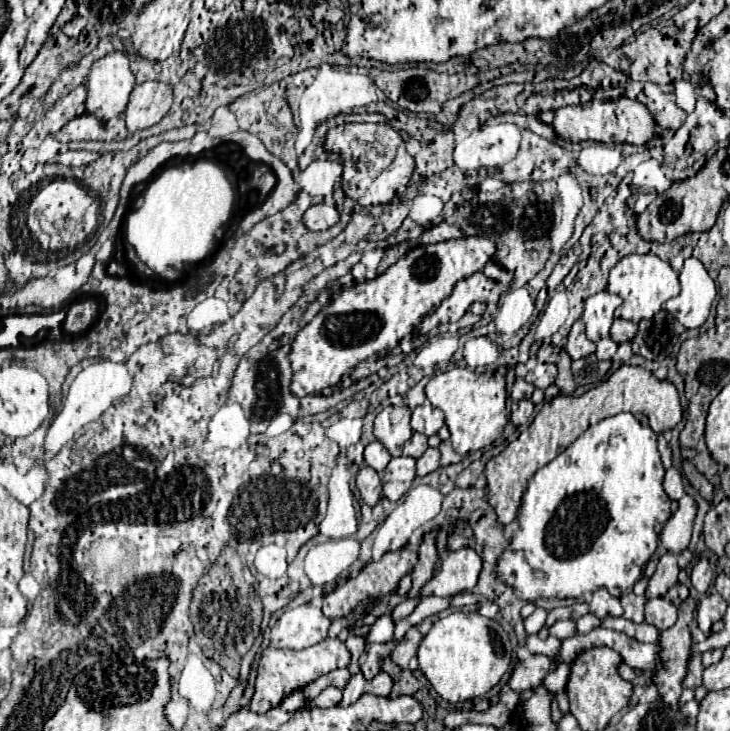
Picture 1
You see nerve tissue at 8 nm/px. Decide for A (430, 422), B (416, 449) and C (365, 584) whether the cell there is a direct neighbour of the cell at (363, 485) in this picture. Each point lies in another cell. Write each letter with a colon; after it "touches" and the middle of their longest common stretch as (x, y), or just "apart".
A: apart
B: apart
C: apart

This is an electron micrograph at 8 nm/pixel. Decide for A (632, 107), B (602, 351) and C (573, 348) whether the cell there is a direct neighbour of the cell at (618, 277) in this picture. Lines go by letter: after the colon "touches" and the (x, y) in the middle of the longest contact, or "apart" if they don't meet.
A: apart
B: apart
C: apart

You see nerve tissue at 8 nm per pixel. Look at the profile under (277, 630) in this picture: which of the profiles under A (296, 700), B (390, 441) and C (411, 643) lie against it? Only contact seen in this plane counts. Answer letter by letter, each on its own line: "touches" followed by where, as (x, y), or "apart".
A: apart
B: apart
C: apart

